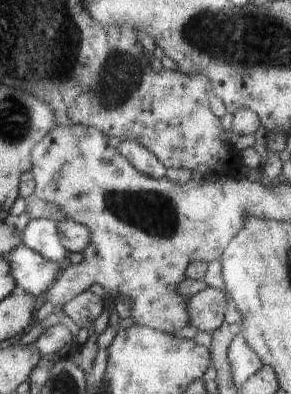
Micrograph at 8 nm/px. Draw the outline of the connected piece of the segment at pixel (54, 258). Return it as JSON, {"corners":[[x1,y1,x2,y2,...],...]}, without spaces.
{"corners":[[33,219,21,233,22,243,39,253,43,259,49,259,55,265,67,263,69,253,63,248,59,237,59,222,51,219]]}

